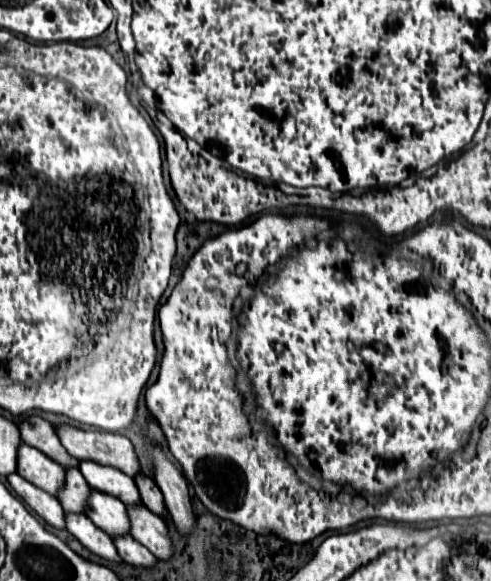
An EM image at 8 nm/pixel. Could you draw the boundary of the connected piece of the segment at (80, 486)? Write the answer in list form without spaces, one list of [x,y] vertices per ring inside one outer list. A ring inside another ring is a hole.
[[[77,467],[65,469],[65,483],[57,491],[57,499],[65,511],[81,511],[81,503],[85,503],[85,491],[89,485],[85,483],[81,471]]]

